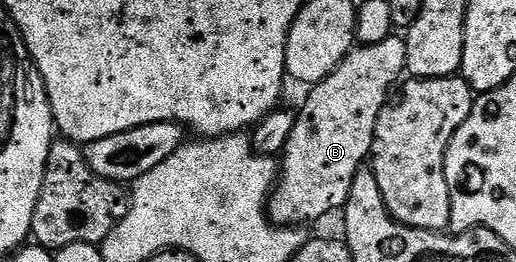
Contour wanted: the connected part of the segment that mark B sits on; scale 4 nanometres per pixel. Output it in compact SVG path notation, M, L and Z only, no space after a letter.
M394 34L388 36L383 42L378 44L363 44L354 47L349 56L339 65L329 77L323 78L319 83L312 85L308 89L309 97L305 100L305 105L302 106L301 112L296 113L297 122L291 130L291 138L287 138L287 146L283 153L283 161L279 166L279 179L274 187L272 194L269 196L269 207L267 209L270 220L274 224L282 226L305 226L308 220L321 220L324 216L329 216L332 212L340 213L344 209L347 202L347 194L351 194L351 182L355 182L355 174L361 167L370 159L373 151L373 139L375 138L375 130L377 129L377 119L379 114L390 103L389 87L396 82L402 75L406 75L407 69L405 59L407 58L407 46L404 39L400 35Z

